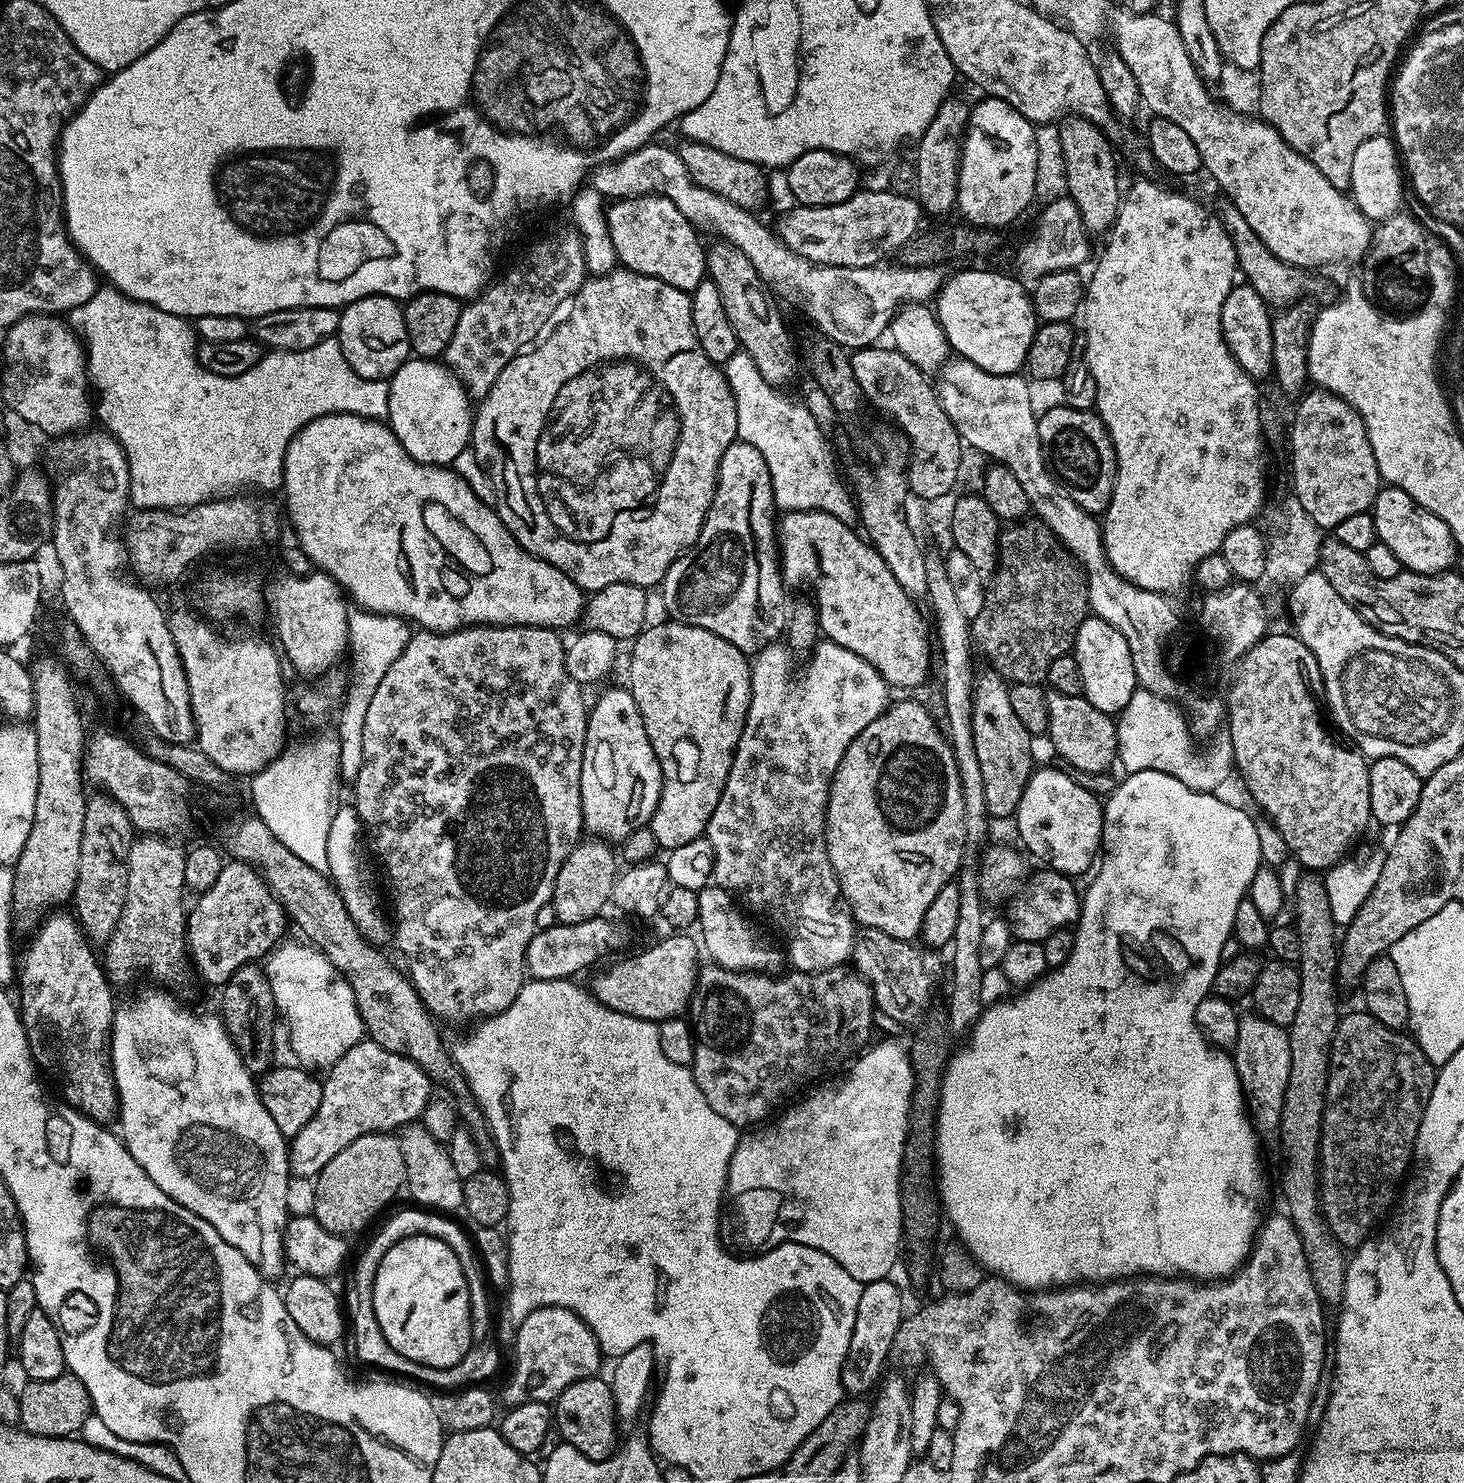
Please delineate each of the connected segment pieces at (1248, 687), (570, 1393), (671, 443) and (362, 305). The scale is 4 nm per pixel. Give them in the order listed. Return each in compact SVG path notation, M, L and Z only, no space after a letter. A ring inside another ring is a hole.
M1291 631L1265 634L1257 644L1252 647L1247 657L1239 661L1240 685L1226 696L1226 731L1230 733L1230 742L1233 743L1233 762L1235 771L1240 772L1252 800L1261 808L1263 815L1272 821L1272 825L1286 838L1286 846L1289 853L1297 862L1308 870L1329 870L1345 859L1348 844L1352 844L1364 832L1364 827L1372 820L1370 810L1370 774L1368 773L1369 761L1361 754L1359 748L1349 746L1343 739L1342 733L1336 727L1328 710L1328 699L1324 696L1324 683L1322 674L1318 670L1318 662L1314 654Z
M600 1379L574 1382L566 1386L566 1390L562 1390L562 1394L554 1401L554 1428L559 1439L574 1446L574 1450L582 1450L582 1454L591 1460L607 1460L617 1447L618 1419L612 1390L607 1379Z
M613 270L605 276L589 275L584 285L572 297L568 310L568 317L556 329L553 327L539 343L515 356L504 367L502 374L494 378L494 386L490 386L490 390L475 409L470 447L476 452L479 467L484 467L492 479L492 488L496 491L494 507L500 513L502 522L531 556L550 562L550 566L558 566L558 570L565 572L588 594L618 582L636 584L639 588L652 590L655 584L657 587L663 581L673 562L691 548L702 530L704 519L714 498L716 475L718 466L722 462L722 454L726 454L726 446L730 446L738 439L736 435L738 410L734 406L734 394L730 390L721 365L706 358L702 346L698 346L698 334L694 334L692 298L689 293L678 290L658 278L650 278L627 270ZM508 464L548 464L548 476L542 480L544 492L530 492L528 488L532 480L514 476L516 472L512 470L520 468L512 468ZM574 518L604 518L594 522L594 530L600 528L600 532L604 532L604 540L596 542L594 538L592 546L572 544L572 534L580 532L590 534L588 522Z
M362 296L347 305L340 312L338 339L346 360L364 379L388 380L412 351L401 301L391 296Z

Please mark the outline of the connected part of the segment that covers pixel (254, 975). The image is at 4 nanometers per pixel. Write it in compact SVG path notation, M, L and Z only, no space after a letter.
M256 962L243 965L240 969L235 970L234 974L230 975L229 980L219 989L218 994L220 994L219 1015L224 1021L229 1036L232 1037L234 1046L238 1050L246 1070L253 1074L267 1072L274 1064L272 1047L276 1044L276 1020L278 1024L278 1013L274 1007L274 994L270 990L268 975L264 973L263 967Z

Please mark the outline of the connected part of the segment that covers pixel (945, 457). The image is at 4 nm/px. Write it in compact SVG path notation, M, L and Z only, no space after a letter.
M895 347L857 348L851 353L854 366L854 378L858 378L858 386L862 386L862 394L869 405L873 404L884 416L893 420L891 423L902 433L907 447L910 449L908 457L908 491L918 498L934 502L942 494L953 491L957 486L956 479L960 476L960 448L962 441L958 430L954 430L954 422L946 418L946 410L942 410L942 402L936 396L933 381L910 362L910 358L896 351Z

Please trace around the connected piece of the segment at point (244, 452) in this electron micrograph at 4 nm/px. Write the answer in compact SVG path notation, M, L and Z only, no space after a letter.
M100 286L97 287L94 298L90 298L86 302L82 302L82 306L78 306L74 311L67 313L66 316L67 323L70 325L73 332L80 337L83 345L84 351L86 353L86 363L88 366L88 378L91 387L94 389L95 404L94 412L98 417L100 415L100 420L105 429L112 433L112 437L118 441L122 446L122 450L126 454L128 459L128 465L130 466L130 490L128 495L130 497L131 503L135 505L137 509L143 510L146 508L166 508L169 510L183 510L185 508L193 508L196 504L206 504L210 500L215 500L217 498L227 497L229 494L239 493L241 490L252 490L248 488L261 488L264 492L272 492L281 487L284 482L284 459L286 458L286 450L290 446L290 442L299 432L304 429L300 425L300 420L304 420L304 416L308 416L308 356L280 356L280 380L233 380L231 376L227 376L224 380L216 380L218 374L210 374L210 370L206 370L198 362L196 357L196 346L198 343L198 337L196 335L196 329L185 317L175 316L170 314L166 310L158 310L158 306L153 304L147 304L146 302L138 302L137 300L131 300L126 294L122 294L117 288L111 286Z

